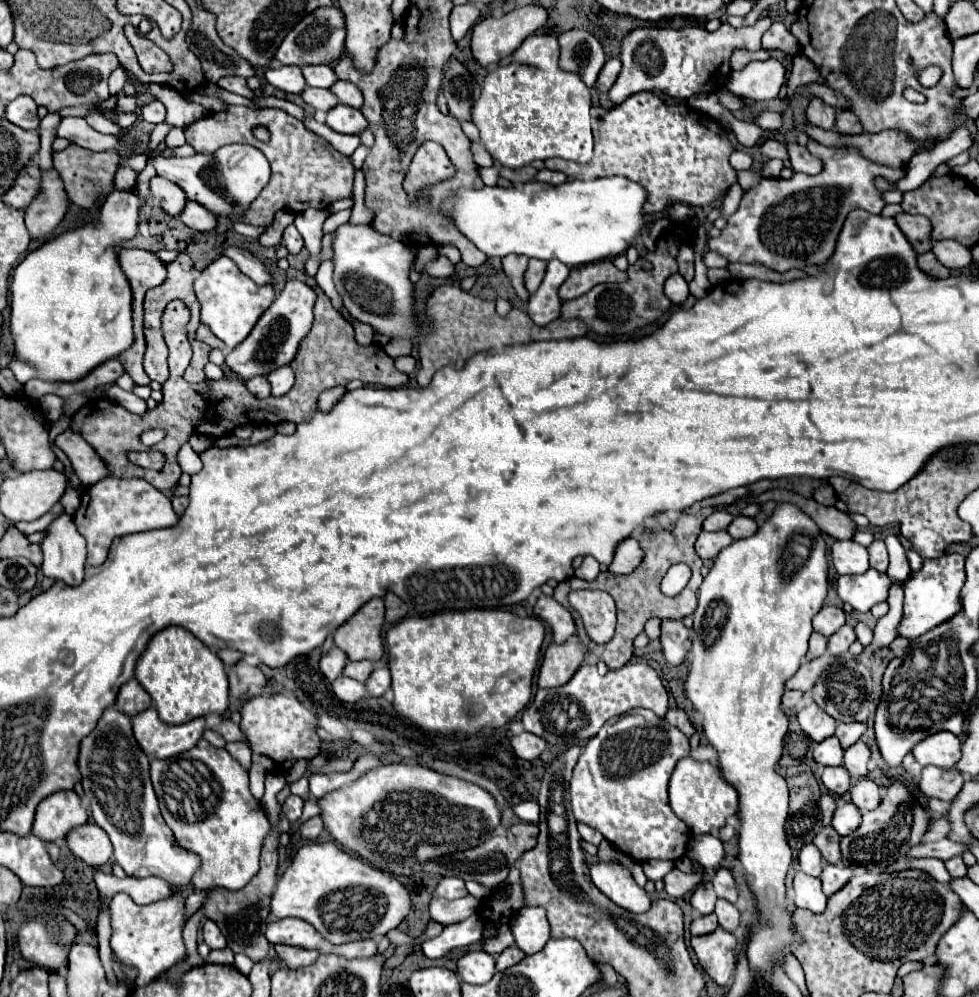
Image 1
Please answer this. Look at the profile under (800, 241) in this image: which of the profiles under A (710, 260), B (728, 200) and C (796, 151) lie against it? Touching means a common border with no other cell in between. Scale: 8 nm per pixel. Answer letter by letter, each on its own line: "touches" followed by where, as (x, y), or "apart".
A: touches (719, 253)
B: touches (737, 205)
C: touches (819, 158)

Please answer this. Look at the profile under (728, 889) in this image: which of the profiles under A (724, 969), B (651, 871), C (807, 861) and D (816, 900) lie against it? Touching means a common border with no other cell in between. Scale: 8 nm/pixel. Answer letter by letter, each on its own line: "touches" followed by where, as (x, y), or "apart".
A: apart
B: apart
C: apart
D: apart

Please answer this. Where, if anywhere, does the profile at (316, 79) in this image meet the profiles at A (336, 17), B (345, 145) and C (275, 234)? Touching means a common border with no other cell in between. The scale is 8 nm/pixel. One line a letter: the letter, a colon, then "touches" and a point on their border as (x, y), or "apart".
A: touches (317, 64)
B: apart
C: apart

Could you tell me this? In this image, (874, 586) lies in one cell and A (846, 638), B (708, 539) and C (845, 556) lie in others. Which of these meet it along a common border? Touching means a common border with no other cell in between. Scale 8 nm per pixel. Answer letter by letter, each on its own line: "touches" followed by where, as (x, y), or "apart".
A: apart
B: apart
C: touches (853, 574)

